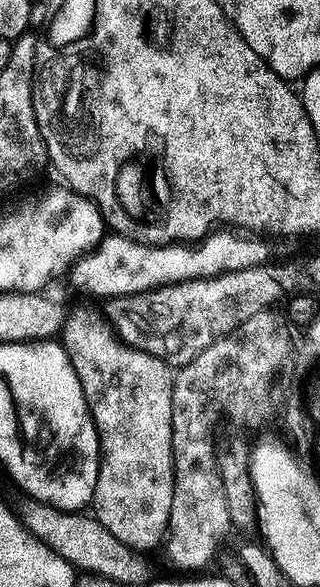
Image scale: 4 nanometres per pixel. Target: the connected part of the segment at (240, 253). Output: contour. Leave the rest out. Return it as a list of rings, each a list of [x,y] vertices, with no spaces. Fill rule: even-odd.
[[[216,230],[211,234],[204,237],[203,240],[193,243],[191,246],[185,246],[183,243],[177,242],[174,244],[165,244],[163,246],[157,246],[155,243],[151,244],[138,244],[135,240],[128,239],[127,236],[117,236],[115,234],[105,235],[102,241],[91,251],[87,252],[83,256],[81,256],[74,264],[72,264],[70,268],[70,275],[72,274],[72,282],[76,286],[80,286],[84,291],[90,292],[92,294],[100,294],[102,296],[132,296],[135,292],[148,292],[153,288],[153,290],[159,290],[164,285],[169,284],[178,284],[188,280],[204,280],[208,277],[222,275],[224,272],[230,271],[240,271],[246,270],[247,268],[256,268],[265,263],[268,256],[268,248],[263,244],[262,239],[253,238],[248,234],[236,234],[240,236],[234,236],[230,230]]]

